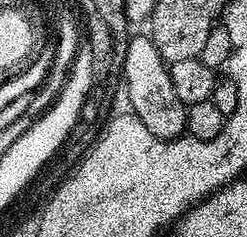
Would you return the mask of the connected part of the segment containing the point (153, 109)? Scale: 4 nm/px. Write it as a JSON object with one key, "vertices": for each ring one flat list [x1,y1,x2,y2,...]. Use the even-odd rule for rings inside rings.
{"vertices":[[132,35,129,42,129,50,125,50,125,62,121,66,121,80,127,84,127,100,131,103,130,111,140,120,145,122,145,130,149,134,157,134,162,140,176,140,178,136,184,135,187,131,187,105,179,101,177,90,171,81,171,73,165,61,159,57,155,43,151,41,150,35]]}

